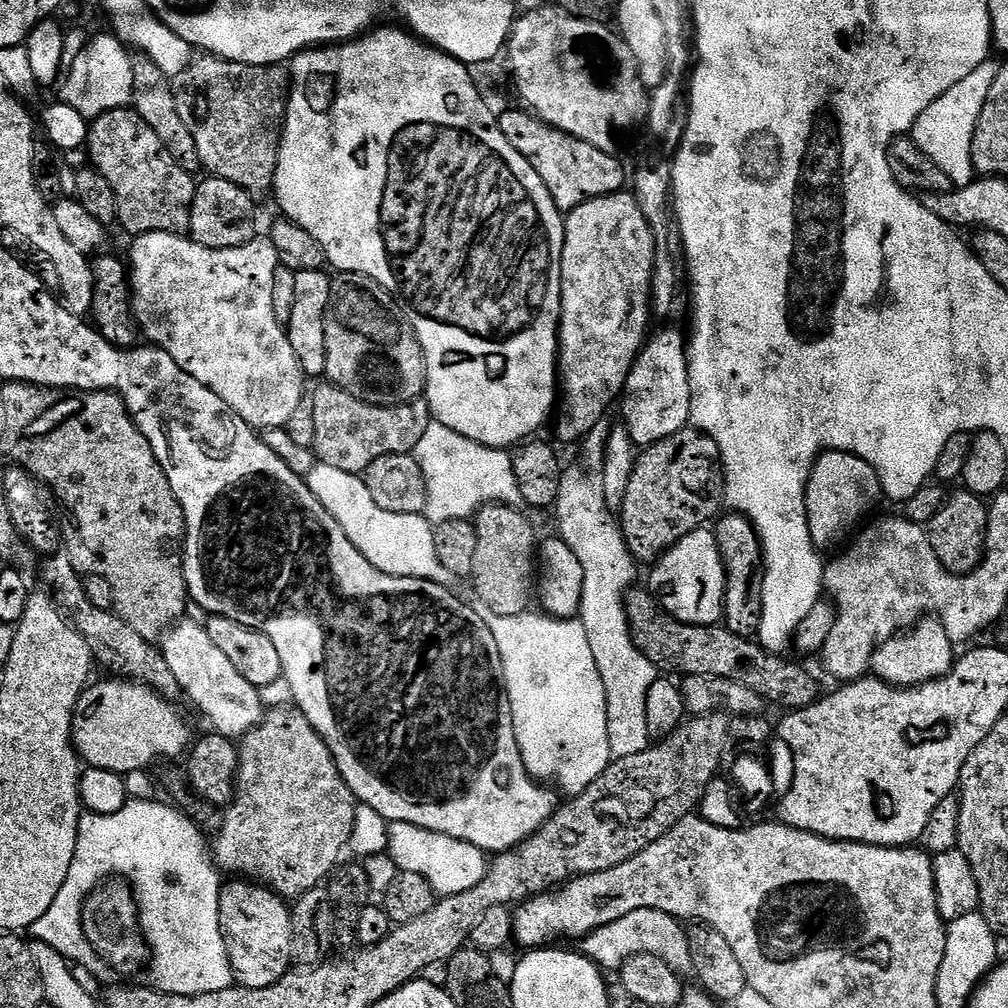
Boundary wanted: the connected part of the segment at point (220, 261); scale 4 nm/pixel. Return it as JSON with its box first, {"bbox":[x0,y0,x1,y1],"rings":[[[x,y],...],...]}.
{"bbox":[126,232,306,430],"rings":[[[144,232],[141,236],[135,237],[131,241],[132,249],[126,255],[126,267],[130,273],[130,293],[132,295],[132,316],[136,320],[136,327],[142,333],[149,345],[161,348],[186,374],[198,378],[202,386],[214,390],[222,402],[235,416],[241,416],[251,428],[257,430],[267,430],[270,428],[282,428],[291,425],[292,415],[300,408],[300,403],[305,403],[304,383],[306,377],[302,366],[298,366],[298,358],[294,358],[294,346],[290,346],[285,325],[276,321],[274,314],[274,274],[280,269],[280,259],[278,250],[274,250],[271,239],[257,238],[246,242],[237,248],[227,248],[226,250],[214,250],[213,248],[203,248],[201,244],[196,244],[184,234],[175,232]]]}

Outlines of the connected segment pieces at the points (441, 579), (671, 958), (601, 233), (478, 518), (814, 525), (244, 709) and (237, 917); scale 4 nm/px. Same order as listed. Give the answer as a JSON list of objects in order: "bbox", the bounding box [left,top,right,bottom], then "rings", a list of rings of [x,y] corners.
[{"bbox":[306,462,453,586],"rings":[[[317,462],[306,479],[314,498],[318,498],[334,522],[342,526],[346,538],[354,542],[366,562],[391,576],[422,578],[445,586],[453,583],[450,570],[438,562],[438,554],[434,550],[434,525],[423,514],[390,514],[390,510],[382,510],[382,506],[370,498],[363,475],[355,472],[337,470],[334,466]]]},{"bbox":[578,908,696,980],"rings":[[[643,908],[631,911],[617,922],[608,923],[588,936],[581,937],[578,950],[584,956],[590,957],[603,971],[610,970],[612,974],[619,973],[625,961],[632,956],[640,956],[644,953],[650,954],[651,957],[662,958],[682,980],[696,978],[693,954],[690,953],[688,933],[683,923],[675,916],[660,910]]]},{"bbox":[556,190,655,444],"rings":[[[621,190],[612,196],[594,198],[572,212],[567,213],[564,222],[564,245],[562,246],[562,306],[560,307],[560,350],[558,353],[558,372],[562,377],[562,399],[558,404],[556,420],[556,436],[566,443],[572,444],[583,441],[600,420],[609,415],[608,407],[615,405],[621,399],[624,383],[636,361],[636,355],[646,343],[649,335],[648,320],[650,321],[649,296],[651,294],[651,272],[655,262],[655,238],[646,222],[635,195],[631,191]]]},{"bbox":[470,504,538,616],"rings":[[[488,504],[474,517],[478,534],[478,550],[474,554],[474,570],[470,583],[476,587],[476,600],[490,606],[499,616],[520,616],[529,611],[534,600],[534,589],[538,584],[538,539],[532,524],[523,516],[520,508],[510,508],[507,504]]]},{"bbox":[804,451,882,550],"rings":[[[824,451],[812,466],[804,496],[807,508],[807,528],[817,549],[825,550],[840,542],[845,543],[848,534],[864,514],[880,498],[882,489],[877,472],[864,459],[852,452]]]},{"bbox":[162,619,266,738],"rings":[[[185,619],[177,623],[163,637],[162,651],[166,662],[170,666],[174,678],[178,678],[181,693],[196,703],[197,708],[204,712],[206,719],[212,723],[211,727],[220,735],[229,738],[242,738],[255,728],[266,715],[266,707],[260,701],[261,693],[234,666],[230,658],[210,642],[210,634],[203,623]]]},{"bbox":[220,878,293,988],"rings":[[[236,878],[220,889],[220,929],[232,963],[235,983],[241,988],[274,986],[293,967],[292,914],[289,905],[271,888]]]}]

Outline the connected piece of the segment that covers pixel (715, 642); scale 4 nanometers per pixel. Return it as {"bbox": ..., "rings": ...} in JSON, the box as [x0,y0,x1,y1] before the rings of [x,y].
{"bbox":[624,588,822,710],"rings":[[[630,588],[624,599],[624,609],[633,642],[661,673],[683,677],[702,674],[703,677],[737,680],[742,686],[750,686],[750,690],[769,705],[777,704],[783,710],[805,708],[821,695],[822,689],[802,665],[783,660],[783,655],[766,651],[755,639],[734,634],[722,624],[684,624],[665,611],[649,589]]]}

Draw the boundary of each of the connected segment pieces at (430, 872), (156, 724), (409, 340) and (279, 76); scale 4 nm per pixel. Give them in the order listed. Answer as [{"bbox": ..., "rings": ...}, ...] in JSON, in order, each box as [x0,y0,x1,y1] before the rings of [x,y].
[{"bbox":[387,824,486,898],"rings":[[[392,824],[389,827],[387,853],[400,872],[420,874],[426,878],[440,898],[462,894],[462,890],[474,890],[474,886],[482,882],[486,871],[486,854],[481,848],[413,824]]]},{"bbox":[72,678,194,774],"rings":[[[123,678],[104,680],[101,684],[95,684],[84,689],[76,703],[76,714],[72,719],[73,743],[81,761],[87,767],[123,774],[134,770],[151,769],[150,766],[155,760],[172,760],[175,756],[183,757],[189,751],[194,740],[192,728],[174,708],[176,706],[164,696],[160,696],[142,683]]]},{"bbox":[326,272,425,406],"rings":[[[345,272],[332,276],[330,306],[326,306],[326,376],[336,387],[374,406],[398,406],[425,395],[424,351],[410,326],[405,309],[376,280]]]},{"bbox":[175,54,289,202],"rings":[[[204,54],[193,59],[179,84],[175,89],[178,115],[194,138],[203,171],[234,182],[254,202],[261,202],[267,196],[269,199],[276,183],[280,134],[284,131],[284,111],[288,109],[289,69],[284,64],[243,64]]]}]

